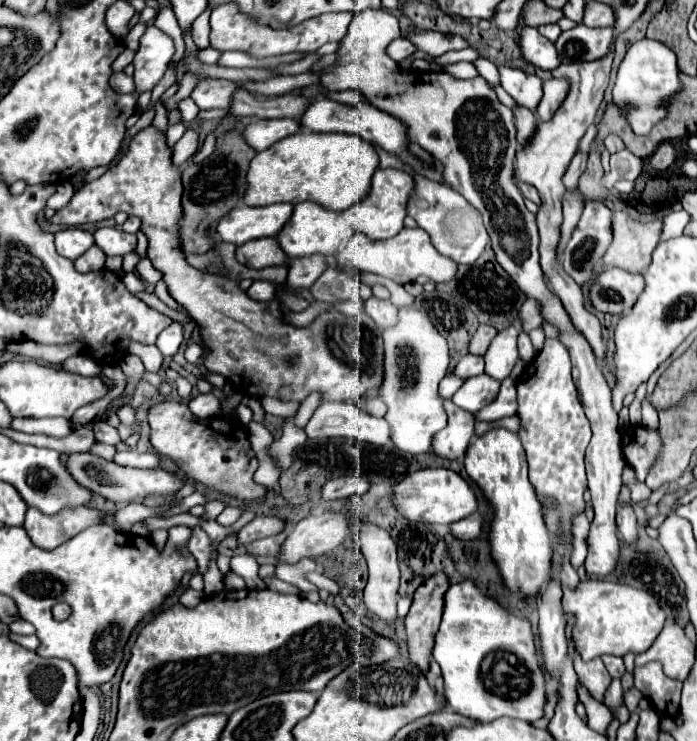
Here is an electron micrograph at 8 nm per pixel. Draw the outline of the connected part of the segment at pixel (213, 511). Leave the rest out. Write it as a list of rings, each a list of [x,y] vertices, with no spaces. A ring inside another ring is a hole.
[[[210,500],[210,502],[206,502],[202,520],[216,520],[216,516],[218,516],[222,510],[224,510],[224,504],[222,504],[220,500]]]

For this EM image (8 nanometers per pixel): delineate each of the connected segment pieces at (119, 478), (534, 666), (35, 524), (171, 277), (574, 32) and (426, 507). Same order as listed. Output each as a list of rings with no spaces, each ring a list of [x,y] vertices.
[[[90,452],[68,454],[66,466],[78,484],[82,484],[88,490],[94,490],[98,496],[104,496],[104,498],[114,500],[114,502],[134,502],[134,500],[142,500],[150,494],[162,496],[162,494],[170,494],[170,492],[176,492],[182,488],[182,478],[178,478],[178,476],[174,476],[162,468],[152,468],[152,470],[126,468],[126,466],[116,464],[116,462],[108,462],[100,456],[94,456]]]
[[[458,582],[444,594],[442,624],[436,634],[434,660],[442,668],[444,694],[454,712],[480,722],[492,722],[494,718],[508,716],[526,722],[536,722],[544,714],[546,690],[542,666],[538,666],[538,654],[530,622],[518,618],[500,608],[492,598],[486,598],[480,590],[474,590],[472,582]]]
[[[82,506],[78,510],[64,510],[62,514],[46,516],[38,514],[38,510],[28,510],[24,520],[24,530],[30,540],[44,550],[54,550],[66,540],[74,538],[80,530],[102,524],[106,512]]]
[[[148,126],[132,138],[126,154],[114,168],[76,190],[72,200],[50,222],[78,226],[112,218],[116,212],[142,218],[142,232],[150,242],[148,258],[164,272],[170,296],[196,320],[204,346],[210,350],[202,364],[206,370],[222,374],[230,386],[236,386],[232,388],[234,392],[258,400],[270,396],[298,404],[308,394],[320,392],[324,402],[352,400],[364,408],[366,394],[370,390],[378,392],[384,382],[382,328],[372,318],[362,324],[342,312],[324,312],[312,324],[298,328],[284,320],[286,310],[278,300],[252,300],[236,280],[206,274],[186,264],[184,254],[178,250],[178,214],[182,214],[180,176],[180,168],[172,164],[166,134]]]
[[[578,24],[576,28],[562,32],[554,42],[554,46],[558,50],[560,62],[572,64],[602,58],[610,48],[610,42],[612,42],[612,28],[590,30]]]
[[[426,468],[408,474],[402,482],[392,486],[390,502],[396,508],[396,512],[410,520],[410,522],[422,522],[422,524],[452,524],[456,520],[466,518],[468,514],[476,512],[476,496],[472,488],[462,480],[456,472],[446,468]]]

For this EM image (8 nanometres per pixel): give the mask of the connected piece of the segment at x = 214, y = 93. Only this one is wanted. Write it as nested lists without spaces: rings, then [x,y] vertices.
[[[204,80],[196,84],[190,98],[198,104],[200,110],[228,108],[236,90],[238,84],[232,80]]]

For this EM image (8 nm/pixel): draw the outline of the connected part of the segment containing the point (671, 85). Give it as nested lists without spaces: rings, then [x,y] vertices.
[[[642,38],[628,48],[628,52],[618,68],[618,76],[616,76],[612,94],[614,94],[614,102],[620,106],[624,106],[624,104],[636,106],[628,114],[628,122],[636,134],[648,134],[650,128],[666,116],[664,104],[668,102],[668,98],[672,98],[680,90],[678,74],[680,74],[680,70],[676,66],[676,54],[670,48],[666,48],[664,44]]]

